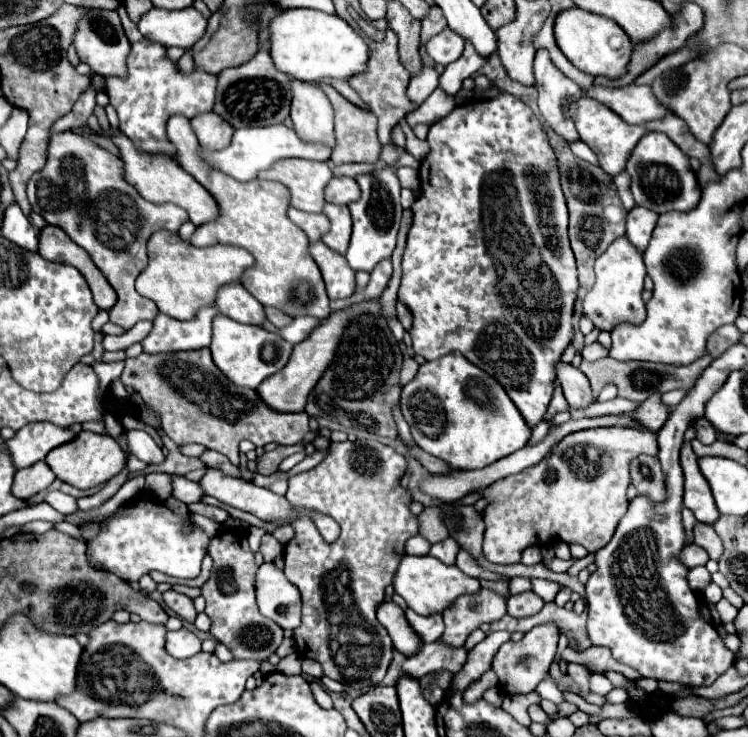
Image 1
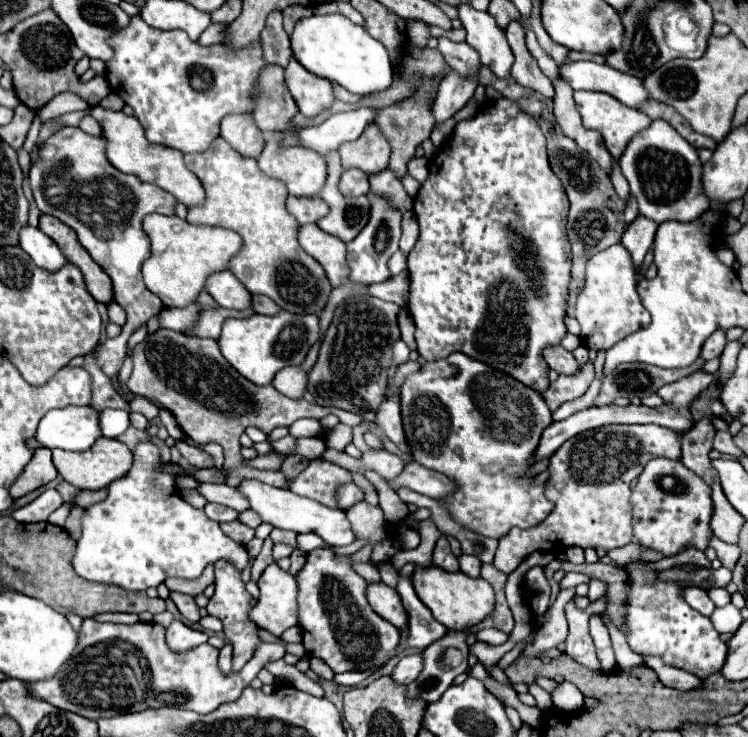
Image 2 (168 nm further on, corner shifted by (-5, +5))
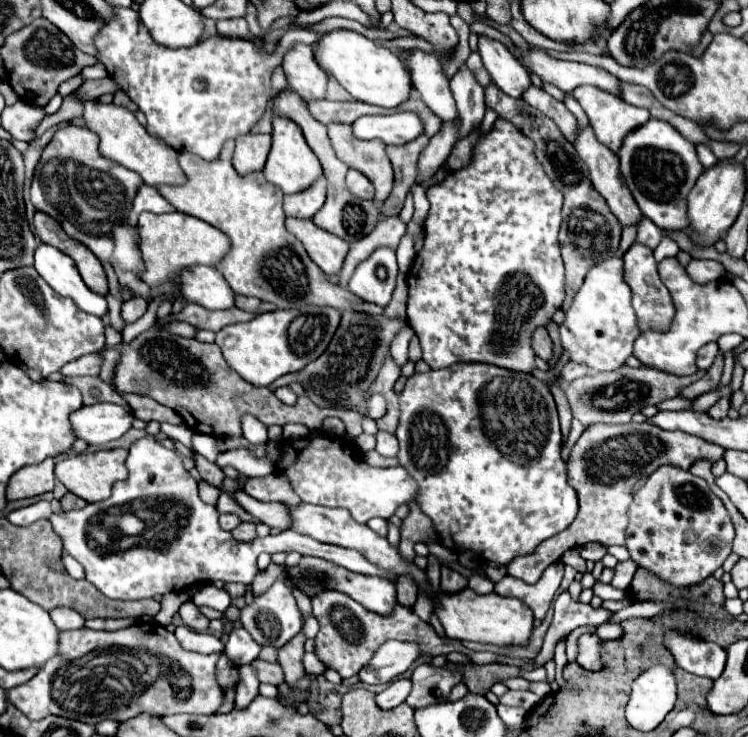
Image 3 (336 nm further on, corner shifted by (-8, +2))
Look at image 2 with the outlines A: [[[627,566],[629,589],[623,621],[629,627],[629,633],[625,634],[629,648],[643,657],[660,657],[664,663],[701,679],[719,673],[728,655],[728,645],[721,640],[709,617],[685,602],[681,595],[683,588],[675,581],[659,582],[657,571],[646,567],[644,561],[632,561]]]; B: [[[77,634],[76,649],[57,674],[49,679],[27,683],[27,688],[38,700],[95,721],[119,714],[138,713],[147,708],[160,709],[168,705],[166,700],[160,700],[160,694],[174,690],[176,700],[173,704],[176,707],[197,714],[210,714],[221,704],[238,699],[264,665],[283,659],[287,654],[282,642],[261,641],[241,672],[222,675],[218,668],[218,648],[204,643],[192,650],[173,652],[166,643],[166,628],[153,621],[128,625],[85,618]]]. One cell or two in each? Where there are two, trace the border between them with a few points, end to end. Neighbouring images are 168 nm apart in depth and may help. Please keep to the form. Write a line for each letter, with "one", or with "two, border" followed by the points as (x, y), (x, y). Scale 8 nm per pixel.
A: one
B: one

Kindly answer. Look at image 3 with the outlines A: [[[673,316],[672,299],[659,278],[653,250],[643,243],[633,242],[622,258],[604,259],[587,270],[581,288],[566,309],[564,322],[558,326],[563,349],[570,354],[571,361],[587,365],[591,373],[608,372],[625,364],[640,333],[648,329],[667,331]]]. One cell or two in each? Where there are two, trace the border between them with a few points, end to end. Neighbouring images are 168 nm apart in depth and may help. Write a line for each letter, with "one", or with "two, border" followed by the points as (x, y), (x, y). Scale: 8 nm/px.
A: two, border (622, 257), (624, 280), (630, 288), (631, 304), (638, 319), (638, 327), (642, 331)

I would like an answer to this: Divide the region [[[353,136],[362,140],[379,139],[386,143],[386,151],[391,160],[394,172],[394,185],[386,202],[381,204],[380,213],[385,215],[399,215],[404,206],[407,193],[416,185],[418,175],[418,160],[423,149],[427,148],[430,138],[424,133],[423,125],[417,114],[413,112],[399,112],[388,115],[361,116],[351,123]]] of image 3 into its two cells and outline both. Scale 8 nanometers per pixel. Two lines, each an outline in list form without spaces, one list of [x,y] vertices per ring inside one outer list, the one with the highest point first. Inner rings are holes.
[[[413,112],[361,116],[350,127],[357,139],[379,139],[386,145],[404,145],[424,132],[421,120]]]
[[[422,132],[416,139],[404,145],[386,145],[387,155],[394,172],[394,185],[386,202],[381,204],[380,213],[385,215],[401,213],[407,193],[416,185],[418,160],[429,141],[427,134]]]

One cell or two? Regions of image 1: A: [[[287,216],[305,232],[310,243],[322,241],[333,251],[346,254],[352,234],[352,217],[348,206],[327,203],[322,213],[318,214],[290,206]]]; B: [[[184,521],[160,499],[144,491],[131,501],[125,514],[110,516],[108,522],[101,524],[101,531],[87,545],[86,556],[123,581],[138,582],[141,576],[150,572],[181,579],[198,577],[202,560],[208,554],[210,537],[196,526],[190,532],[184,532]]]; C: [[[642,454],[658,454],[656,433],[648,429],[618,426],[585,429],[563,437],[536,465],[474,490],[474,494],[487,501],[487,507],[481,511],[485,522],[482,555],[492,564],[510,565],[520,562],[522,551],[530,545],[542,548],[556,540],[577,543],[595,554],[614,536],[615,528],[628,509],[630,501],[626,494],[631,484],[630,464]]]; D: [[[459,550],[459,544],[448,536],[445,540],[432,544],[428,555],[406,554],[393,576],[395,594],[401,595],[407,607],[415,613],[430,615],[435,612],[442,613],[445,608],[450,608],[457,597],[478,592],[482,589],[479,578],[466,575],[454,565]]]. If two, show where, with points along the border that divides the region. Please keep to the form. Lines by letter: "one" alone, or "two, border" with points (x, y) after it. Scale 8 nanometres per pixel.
A: two, border (322, 211), (329, 222), (329, 228), (321, 237), (322, 240)
B: one
C: one
D: two, border (428, 554), (435, 556), (446, 564), (453, 564)

